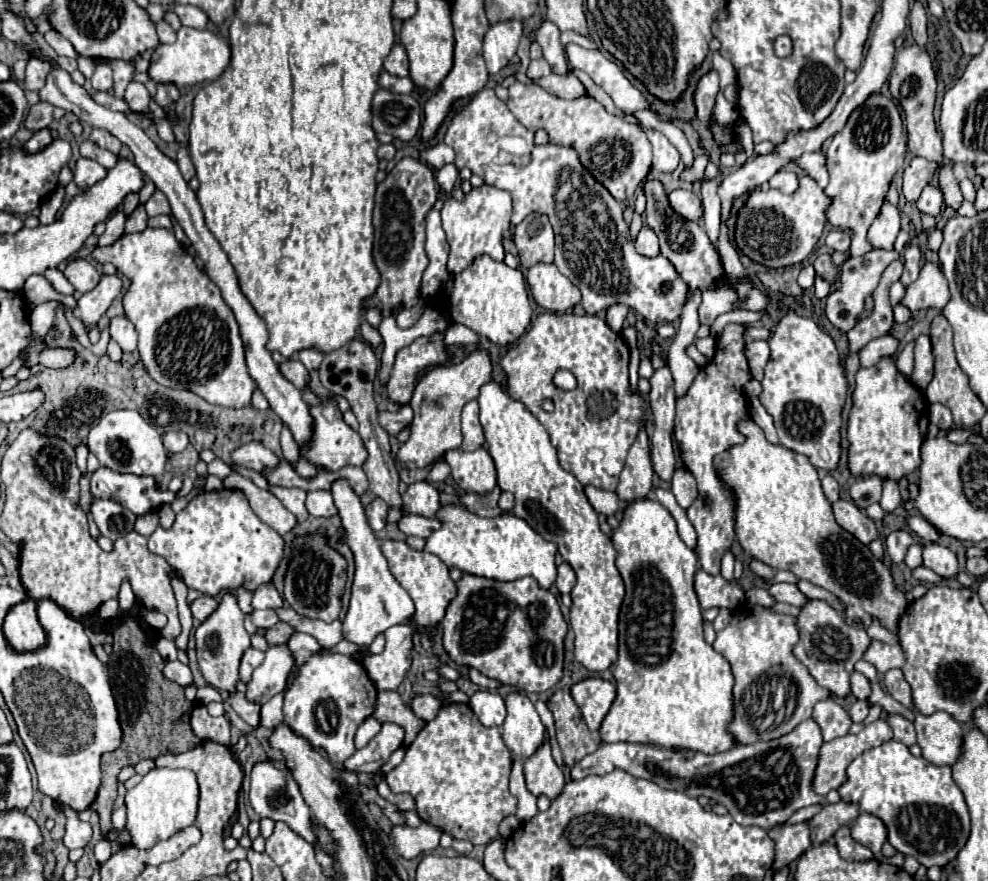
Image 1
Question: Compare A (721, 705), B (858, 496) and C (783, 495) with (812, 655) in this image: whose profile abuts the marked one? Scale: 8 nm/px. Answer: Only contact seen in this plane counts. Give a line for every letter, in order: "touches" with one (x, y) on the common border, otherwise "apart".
A: apart
B: apart
C: touches (851, 624)

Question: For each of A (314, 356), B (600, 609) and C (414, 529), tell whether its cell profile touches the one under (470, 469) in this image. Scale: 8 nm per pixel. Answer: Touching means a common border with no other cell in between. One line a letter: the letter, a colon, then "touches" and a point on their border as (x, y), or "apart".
A: apart
B: touches (494, 465)
C: apart

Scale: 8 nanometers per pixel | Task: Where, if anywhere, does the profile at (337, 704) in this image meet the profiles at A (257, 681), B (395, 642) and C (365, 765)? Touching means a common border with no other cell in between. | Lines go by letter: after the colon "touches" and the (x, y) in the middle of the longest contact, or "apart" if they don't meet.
A: touches (291, 668)
B: touches (368, 675)
C: touches (349, 756)

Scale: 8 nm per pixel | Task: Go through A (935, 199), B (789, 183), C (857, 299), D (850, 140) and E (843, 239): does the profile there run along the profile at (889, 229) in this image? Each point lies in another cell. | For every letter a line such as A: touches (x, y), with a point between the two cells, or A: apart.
A: apart
B: apart
C: touches (882, 249)
D: touches (871, 224)
E: apart

